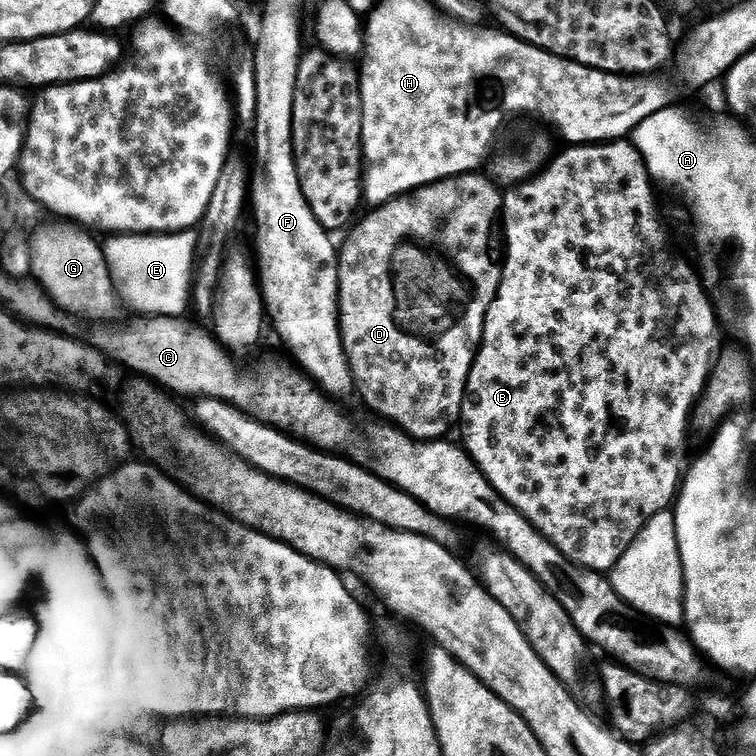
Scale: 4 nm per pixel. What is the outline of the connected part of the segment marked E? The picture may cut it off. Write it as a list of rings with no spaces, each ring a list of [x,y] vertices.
[[[185,230],[174,233],[145,233],[145,234],[120,234],[111,237],[112,240],[105,243],[105,256],[108,267],[118,277],[119,283],[129,294],[128,298],[132,302],[140,304],[144,312],[152,314],[151,316],[178,318],[189,308],[193,283],[196,275],[196,265],[198,262],[199,251],[199,233],[194,230]]]

